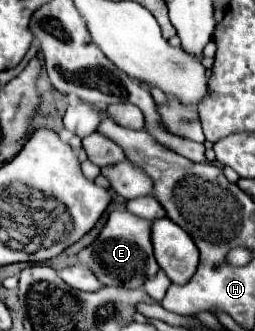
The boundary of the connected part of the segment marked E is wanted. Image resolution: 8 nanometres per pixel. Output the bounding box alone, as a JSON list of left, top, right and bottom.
[77,211,159,289]

